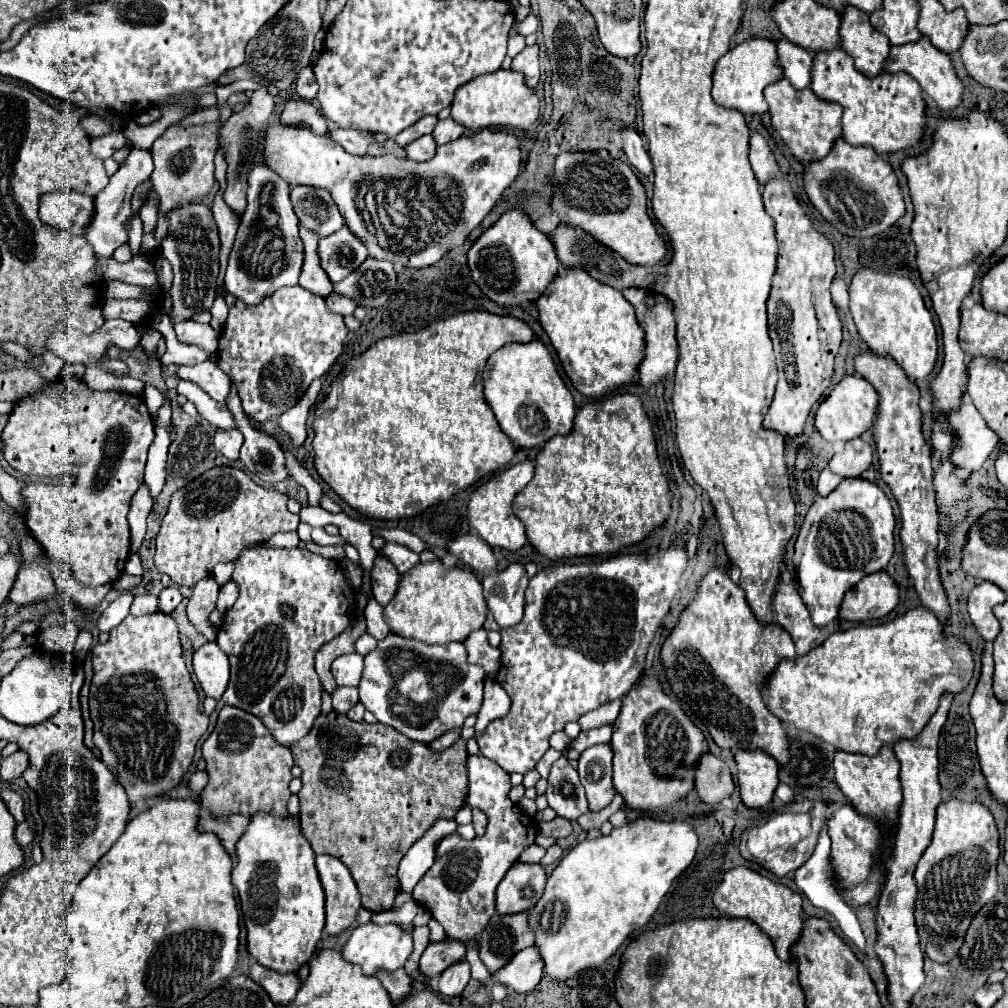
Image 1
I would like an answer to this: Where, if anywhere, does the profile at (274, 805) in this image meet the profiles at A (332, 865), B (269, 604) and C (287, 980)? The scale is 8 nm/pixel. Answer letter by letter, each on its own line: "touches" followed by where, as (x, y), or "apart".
A: apart
B: touches (262, 723)
C: apart

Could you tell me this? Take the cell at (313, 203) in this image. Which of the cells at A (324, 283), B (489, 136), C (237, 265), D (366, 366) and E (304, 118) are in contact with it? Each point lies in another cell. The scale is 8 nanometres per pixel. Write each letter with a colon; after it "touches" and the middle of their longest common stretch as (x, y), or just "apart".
A: touches (310, 230)
B: touches (331, 196)
C: touches (292, 206)
D: apart
E: apart

